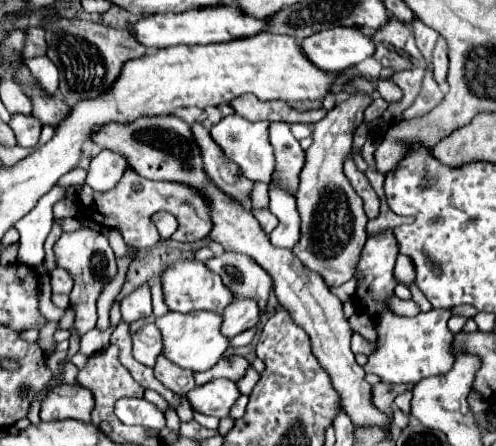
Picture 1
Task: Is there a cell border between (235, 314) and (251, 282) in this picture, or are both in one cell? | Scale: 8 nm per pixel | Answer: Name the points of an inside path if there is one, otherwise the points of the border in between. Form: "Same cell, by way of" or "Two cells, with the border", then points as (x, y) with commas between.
Two cells, with the border (236, 297), (255, 299), (257, 301), (257, 304), (260, 305), (263, 313)

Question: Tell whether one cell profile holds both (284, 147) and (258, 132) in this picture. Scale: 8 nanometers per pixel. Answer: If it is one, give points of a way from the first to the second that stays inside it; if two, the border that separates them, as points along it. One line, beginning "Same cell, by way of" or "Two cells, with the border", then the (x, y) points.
Two cells, with the border (270, 123), (269, 140), (270, 143), (273, 145), (276, 160), (276, 168), (274, 174), (272, 175), (273, 180)

